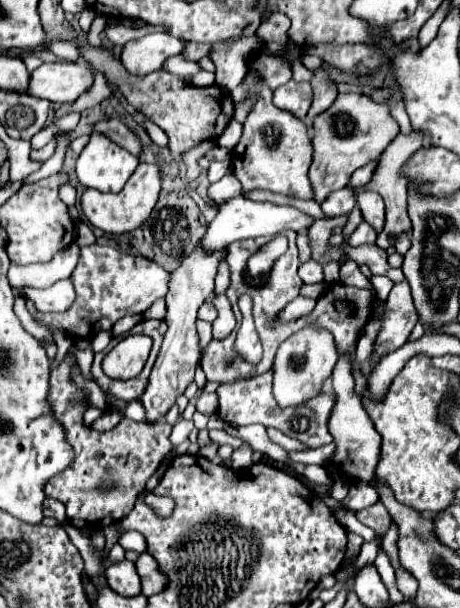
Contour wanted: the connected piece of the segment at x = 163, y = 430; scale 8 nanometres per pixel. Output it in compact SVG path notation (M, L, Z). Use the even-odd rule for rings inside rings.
M66 357L64 363L50 373L48 403L52 403L52 415L60 419L60 425L68 435L70 447L76 451L76 459L72 461L72 467L64 469L60 475L54 475L44 485L44 493L46 497L54 497L66 505L68 523L78 529L96 531L118 523L132 511L138 495L146 487L146 481L154 475L160 461L172 449L172 443L168 439L172 427L168 423L136 423L126 417L120 421L120 425L114 427L114 431L98 433L86 427L82 423L82 413L89 408L89 401L71 382L72 363L76 361L72 357ZM100 481L114 481L116 491L96 491Z

